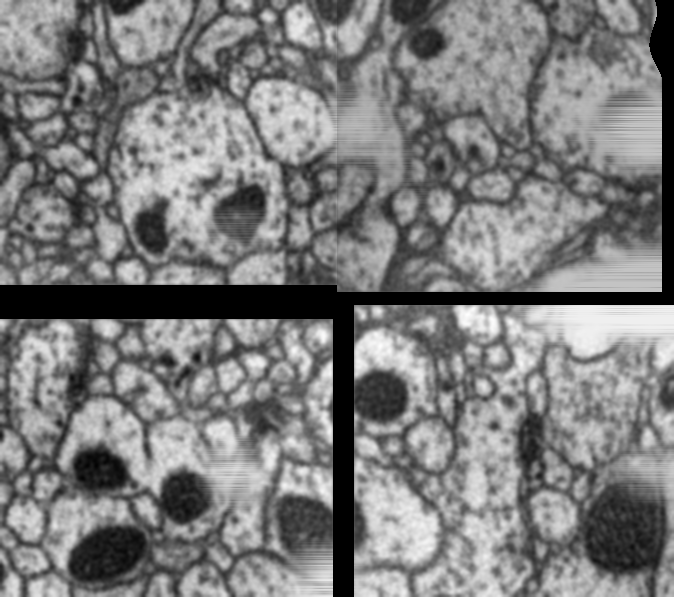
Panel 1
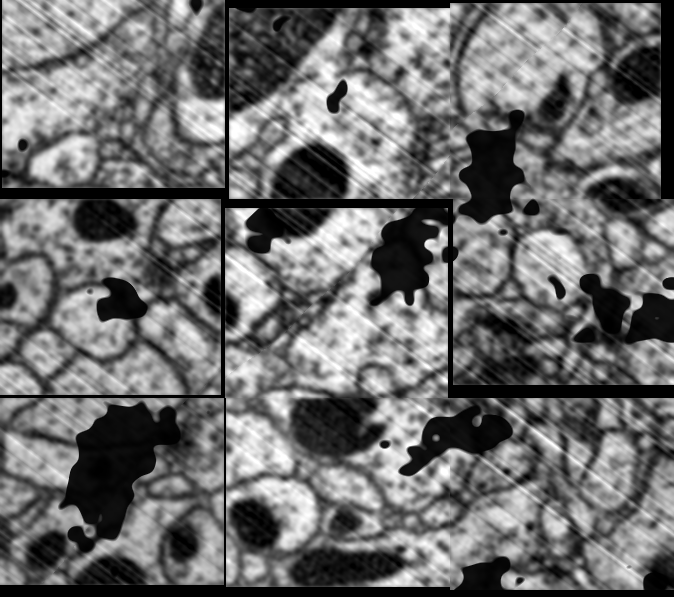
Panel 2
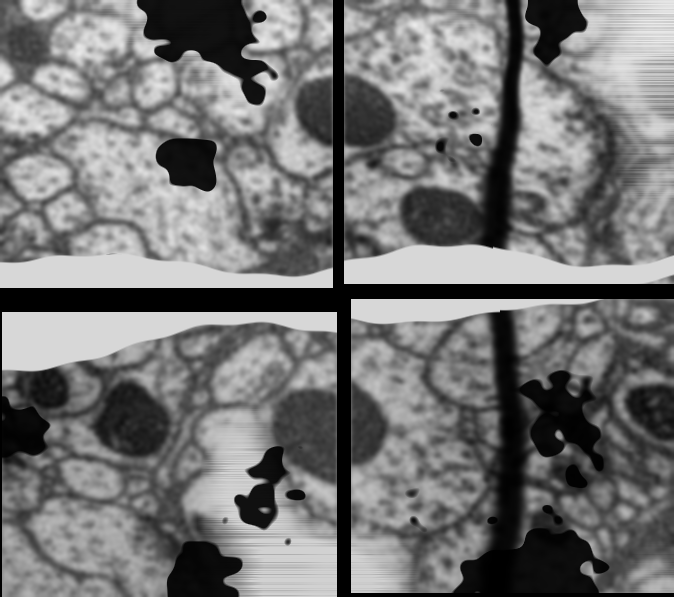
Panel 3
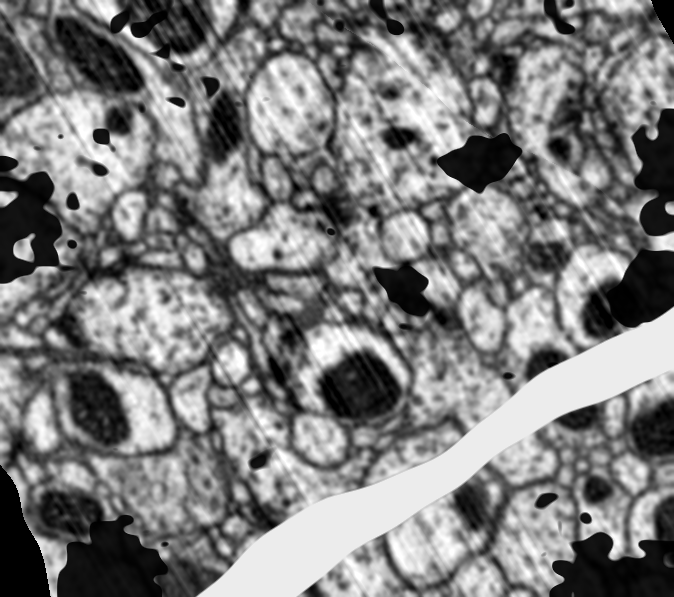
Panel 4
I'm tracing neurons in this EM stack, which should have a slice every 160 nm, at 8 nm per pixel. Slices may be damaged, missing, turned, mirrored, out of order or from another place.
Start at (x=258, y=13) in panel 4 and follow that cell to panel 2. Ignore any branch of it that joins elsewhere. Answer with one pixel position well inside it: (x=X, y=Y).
(x=622, y=241)

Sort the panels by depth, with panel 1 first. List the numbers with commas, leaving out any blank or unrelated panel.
1, 4, 2, 3

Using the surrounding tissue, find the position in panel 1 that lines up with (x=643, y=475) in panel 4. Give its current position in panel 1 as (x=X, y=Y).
(x=156, y=584)

